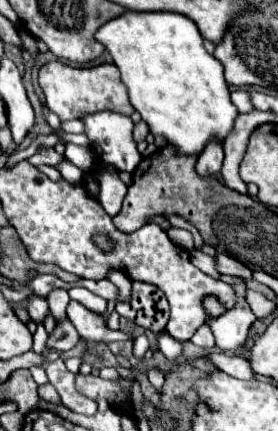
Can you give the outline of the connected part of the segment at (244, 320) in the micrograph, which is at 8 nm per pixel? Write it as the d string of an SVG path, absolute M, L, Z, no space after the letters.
M235 282L233 290L237 294L237 302L231 310L227 310L223 316L213 318L209 316L207 322L215 334L217 340L217 348L223 350L225 354L233 354L235 350L243 350L245 342L247 342L247 332L251 328L251 324L255 322L255 314L251 312L245 294L247 294L247 286L245 282Z

